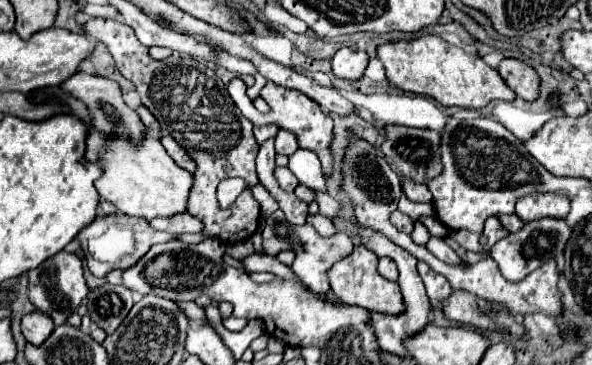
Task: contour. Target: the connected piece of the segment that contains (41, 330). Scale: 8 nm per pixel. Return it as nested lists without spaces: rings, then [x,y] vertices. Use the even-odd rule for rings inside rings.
[[[33,311],[33,313],[23,317],[21,329],[23,329],[23,335],[25,335],[27,343],[43,345],[47,341],[47,337],[53,333],[55,325],[51,325],[51,319],[45,313]]]

